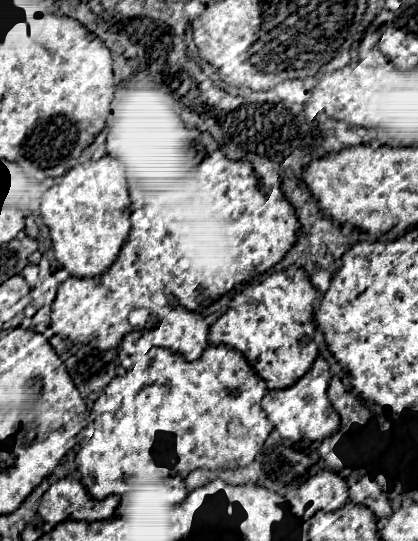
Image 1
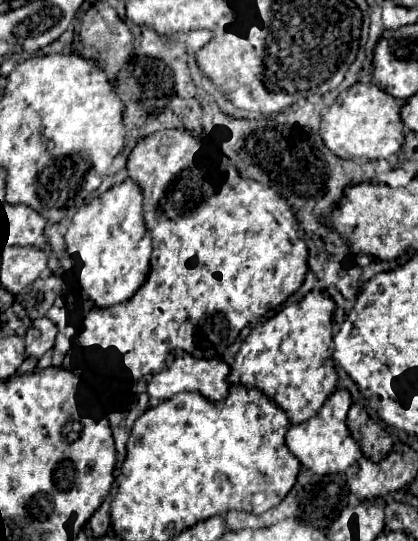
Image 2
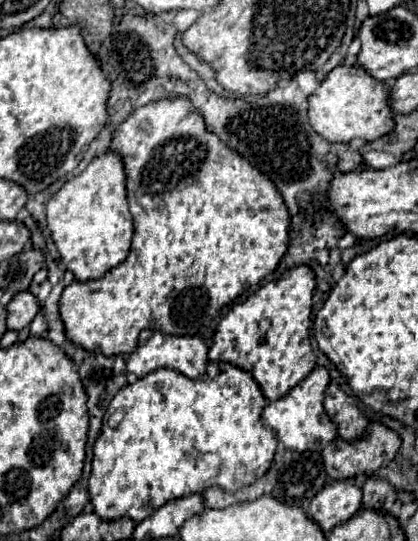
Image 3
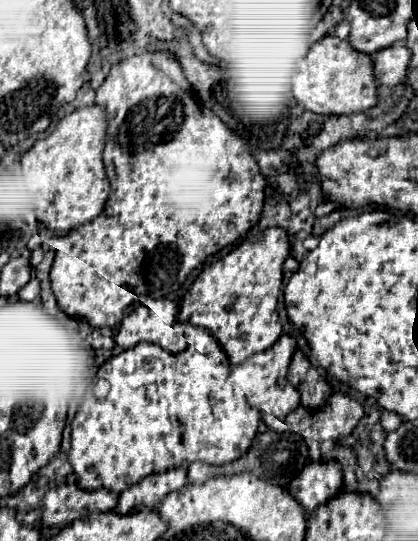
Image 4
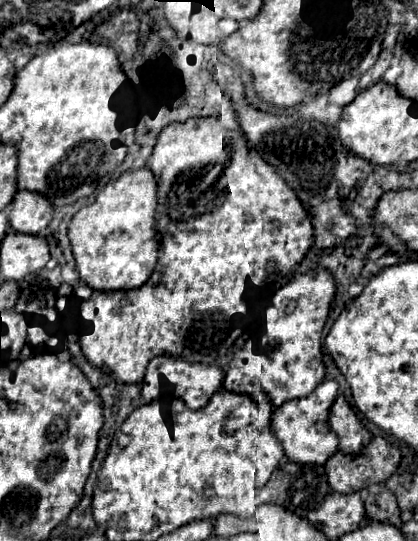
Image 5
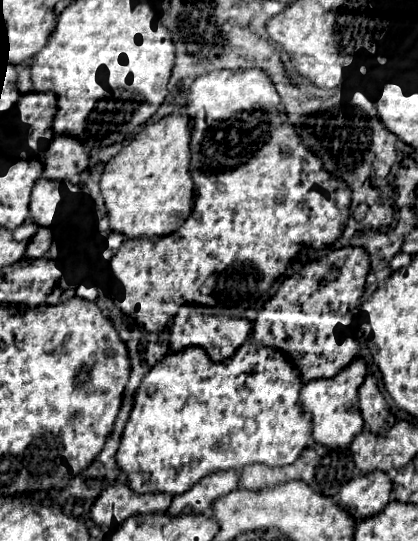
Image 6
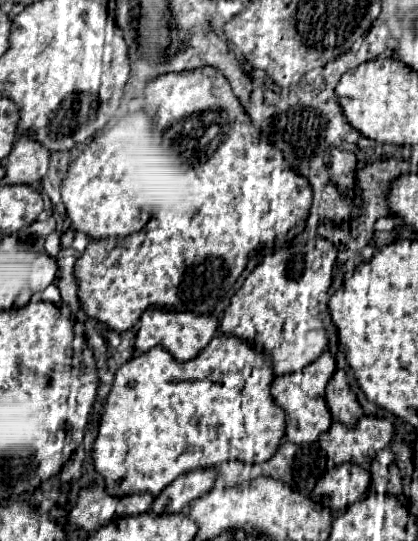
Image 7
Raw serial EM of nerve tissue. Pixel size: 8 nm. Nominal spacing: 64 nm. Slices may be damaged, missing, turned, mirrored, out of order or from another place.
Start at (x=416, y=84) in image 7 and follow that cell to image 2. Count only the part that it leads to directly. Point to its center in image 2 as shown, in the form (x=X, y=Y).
(x=364, y=124)

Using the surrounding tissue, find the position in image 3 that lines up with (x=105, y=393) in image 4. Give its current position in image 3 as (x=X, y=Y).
(x=124, y=418)

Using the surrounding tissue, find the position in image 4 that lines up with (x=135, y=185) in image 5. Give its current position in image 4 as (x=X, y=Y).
(x=90, y=115)

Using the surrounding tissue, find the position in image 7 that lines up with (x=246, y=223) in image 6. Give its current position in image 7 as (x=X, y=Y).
(x=204, y=225)

